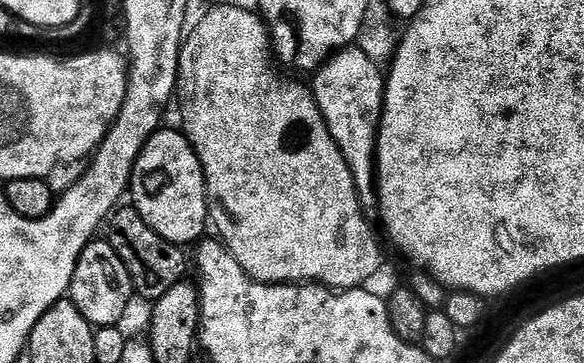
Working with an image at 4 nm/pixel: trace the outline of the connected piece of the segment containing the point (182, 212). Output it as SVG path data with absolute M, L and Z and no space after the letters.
M160 128L155 135L147 141L143 149L143 155L135 161L135 171L131 173L129 183L129 198L132 198L134 209L146 220L149 228L157 232L165 240L175 243L176 246L184 248L189 244L198 243L204 237L203 234L209 230L209 211L207 209L207 181L203 175L203 165L191 147L187 135L178 129L166 130Z

